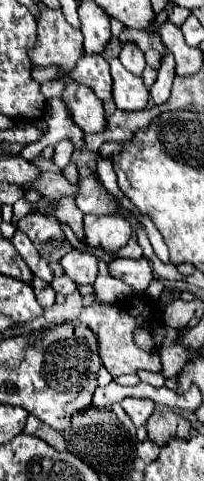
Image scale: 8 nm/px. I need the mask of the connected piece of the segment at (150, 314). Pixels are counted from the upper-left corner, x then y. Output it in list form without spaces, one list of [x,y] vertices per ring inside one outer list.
[[[132,295],[126,301],[118,303],[96,303],[92,307],[84,307],[80,313],[80,323],[88,327],[96,339],[98,339],[98,355],[102,359],[102,365],[110,371],[112,377],[128,375],[128,373],[138,373],[138,371],[152,371],[160,373],[162,363],[158,355],[158,347],[154,345],[152,351],[144,351],[134,343],[134,331],[144,329],[152,333],[152,329],[162,323],[160,319],[160,303],[154,299],[148,299],[146,295]]]

